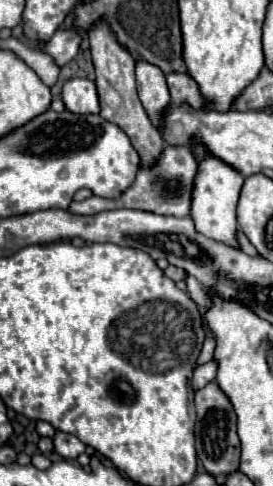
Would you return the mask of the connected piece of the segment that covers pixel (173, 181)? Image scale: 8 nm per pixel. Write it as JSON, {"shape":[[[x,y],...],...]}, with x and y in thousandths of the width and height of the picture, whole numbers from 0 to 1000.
{"shape":[[[604,300],[597,313],[568,325],[553,342],[516,342],[495,374],[443,399],[429,412],[392,412],[363,403],[333,403],[304,416],[260,416],[253,436],[260,440],[355,440],[377,432],[421,432],[421,428],[495,428],[495,432],[538,432],[560,440],[597,440],[597,444],[692,444],[700,432],[700,395],[707,395],[707,366],[722,358],[729,333],[700,317],[692,305],[641,305],[641,300]]]}

